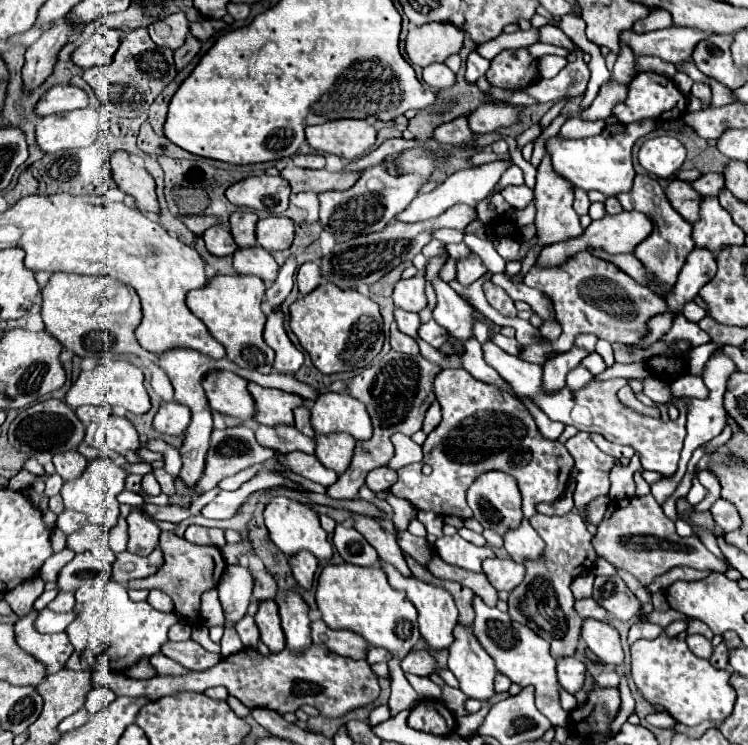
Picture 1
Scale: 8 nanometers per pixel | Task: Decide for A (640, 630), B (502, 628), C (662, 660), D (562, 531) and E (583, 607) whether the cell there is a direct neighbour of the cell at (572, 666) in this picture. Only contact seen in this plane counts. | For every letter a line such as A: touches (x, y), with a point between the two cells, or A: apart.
A: apart
B: touches (556, 674)
C: apart
D: touches (566, 656)
E: apart

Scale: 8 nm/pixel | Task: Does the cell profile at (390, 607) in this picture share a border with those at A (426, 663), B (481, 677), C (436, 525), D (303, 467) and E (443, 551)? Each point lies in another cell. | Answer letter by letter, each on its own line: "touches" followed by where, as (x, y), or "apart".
A: touches (402, 660)
B: apart
C: apart
D: apart
E: apart

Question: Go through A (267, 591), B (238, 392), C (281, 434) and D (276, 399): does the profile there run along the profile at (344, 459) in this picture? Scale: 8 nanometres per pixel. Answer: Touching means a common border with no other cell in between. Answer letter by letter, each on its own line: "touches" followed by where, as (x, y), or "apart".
A: apart
B: apart
C: touches (315, 445)
D: apart

